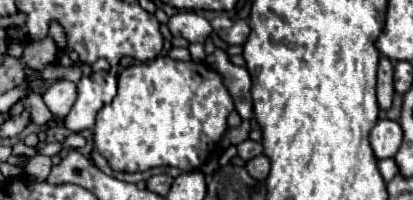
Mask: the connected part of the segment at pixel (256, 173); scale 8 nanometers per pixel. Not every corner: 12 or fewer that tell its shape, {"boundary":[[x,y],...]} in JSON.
{"boundary":[[254,157],[246,163],[252,177],[264,181],[270,173],[270,159]]}

